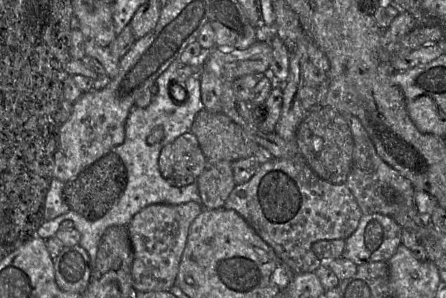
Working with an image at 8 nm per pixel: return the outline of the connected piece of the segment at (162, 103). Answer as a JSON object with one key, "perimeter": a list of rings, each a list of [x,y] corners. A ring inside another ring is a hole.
{"perimeter":[[[175,60],[156,79],[155,85],[158,91],[151,103],[145,108],[135,105],[130,110],[125,123],[125,139],[122,144],[112,149],[112,152],[120,156],[128,171],[127,186],[118,202],[98,220],[88,220],[80,214],[69,210],[52,220],[44,221],[36,232],[37,237],[44,240],[54,237],[59,231],[61,223],[65,220],[71,220],[74,228],[81,234],[79,245],[87,251],[93,270],[100,240],[109,227],[127,226],[134,215],[148,205],[179,205],[192,201],[201,203],[197,182],[184,187],[175,187],[162,176],[158,164],[158,158],[162,148],[166,144],[173,143],[182,134],[191,132],[196,115],[204,109],[199,76],[189,77],[183,83],[179,84],[179,87],[176,89],[179,89],[181,93],[176,93],[178,95],[177,102],[170,94],[170,85],[177,81],[177,70],[183,66],[185,64]],[[156,128],[163,128],[164,138],[161,142],[150,145],[147,139]]]}

